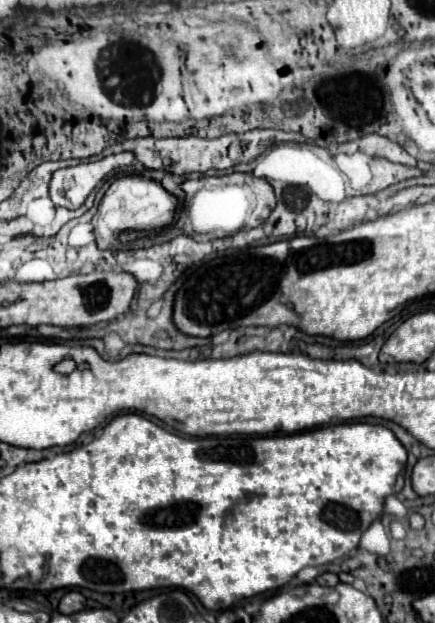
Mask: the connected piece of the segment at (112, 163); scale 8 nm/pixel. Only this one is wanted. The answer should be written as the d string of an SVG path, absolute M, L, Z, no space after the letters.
M122 152L112 154L96 162L86 162L78 166L70 166L64 170L56 170L50 180L50 200L54 206L62 206L68 210L76 210L84 204L88 194L100 184L100 180L120 168L126 168L134 162L134 154Z

